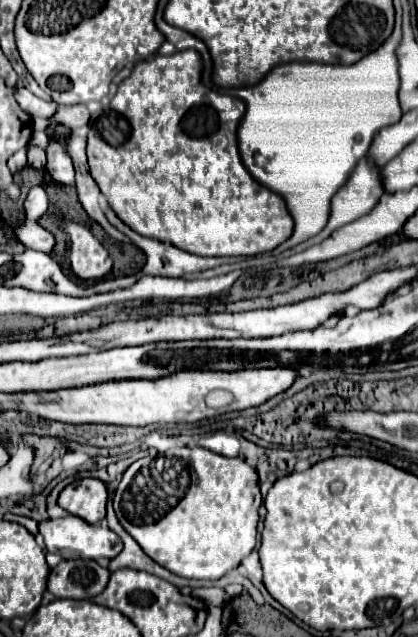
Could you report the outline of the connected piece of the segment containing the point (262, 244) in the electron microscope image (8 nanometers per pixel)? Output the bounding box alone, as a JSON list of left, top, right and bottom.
[87,49,293,257]

